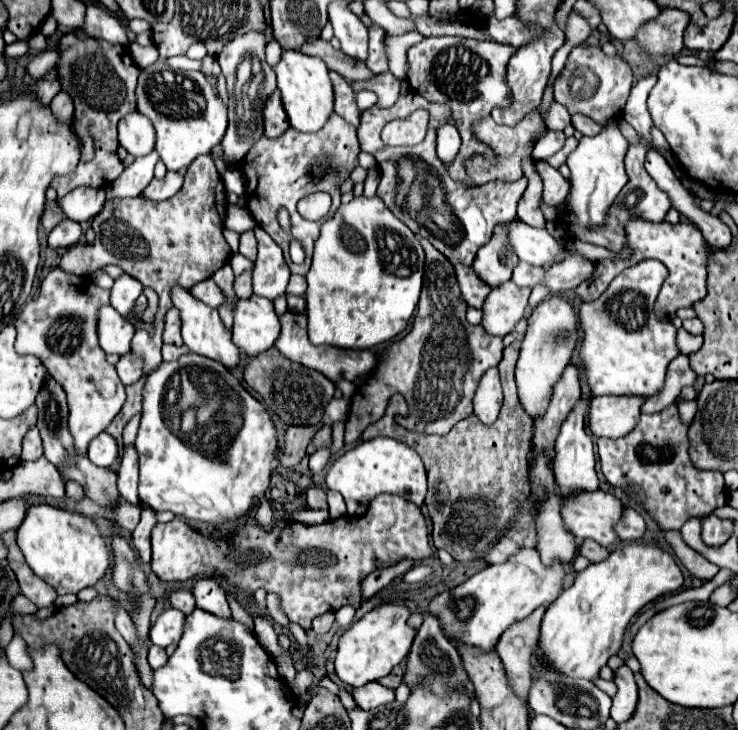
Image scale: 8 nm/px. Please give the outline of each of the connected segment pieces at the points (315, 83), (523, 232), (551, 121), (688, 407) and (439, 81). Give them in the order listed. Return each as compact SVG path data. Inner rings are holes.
M284 52L282 60L274 68L278 74L278 90L282 92L284 110L288 114L290 126L300 132L316 132L334 112L334 92L328 78L328 68L320 58L302 52Z
M520 220L508 222L510 244L520 260L532 266L546 266L564 258L564 246L548 230L532 228Z
M554 102L546 114L546 126L548 126L548 130L562 132L566 126L570 126L568 110L564 106L560 106L558 102Z
M680 402L678 412L680 412L682 422L692 422L692 418L696 414L696 402Z
M458 36L424 38L420 44L416 44L408 50L410 74L422 74L424 98L428 102L448 104L452 110L452 118L456 118L460 122L458 132L462 136L462 150L458 152L458 156L452 164L444 163L444 166L452 178L456 178L468 186L476 186L476 184L468 178L468 174L462 166L464 158L468 158L472 154L480 154L486 156L491 162L496 160L492 149L475 137L472 126L474 126L474 122L488 116L492 108L510 104L510 98L508 98L510 92L506 86L506 64L512 54L514 54L514 48L510 48L506 44L470 40L470 38L458 38Z

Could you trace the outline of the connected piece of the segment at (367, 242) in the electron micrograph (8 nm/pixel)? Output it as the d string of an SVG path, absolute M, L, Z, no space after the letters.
M358 196L348 204L342 204L338 212L322 224L320 238L316 240L314 258L310 272L306 274L308 290L306 298L306 316L308 316L308 336L310 342L320 346L336 346L350 350L374 348L382 342L390 342L400 332L406 330L412 312L418 304L422 290L422 272L424 272L424 250L416 240L414 232L402 224L378 196L364 198Z

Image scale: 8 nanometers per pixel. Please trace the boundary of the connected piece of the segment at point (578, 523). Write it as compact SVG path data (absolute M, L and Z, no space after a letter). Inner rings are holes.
M596 490L596 494L564 498L562 518L578 540L592 538L600 546L612 546L620 540L614 526L622 520L624 510L626 506L610 492Z

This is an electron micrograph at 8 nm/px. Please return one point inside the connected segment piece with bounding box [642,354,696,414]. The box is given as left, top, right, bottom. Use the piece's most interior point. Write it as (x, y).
(680, 374)

